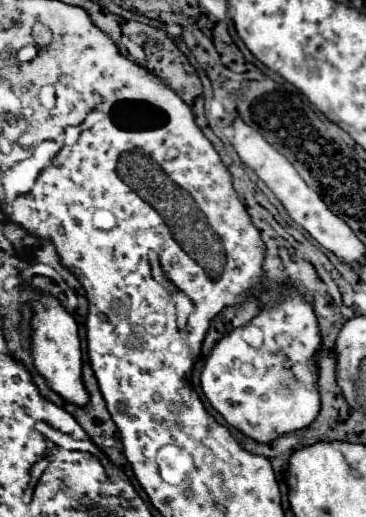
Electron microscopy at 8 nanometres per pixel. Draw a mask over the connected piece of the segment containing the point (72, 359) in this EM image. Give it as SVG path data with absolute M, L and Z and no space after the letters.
M32 297L30 305L34 307L32 319L32 347L34 347L34 365L40 375L48 381L50 389L62 395L64 401L84 407L88 403L88 391L82 383L82 353L80 353L80 337L78 327L72 315L58 303L58 299L46 297Z

